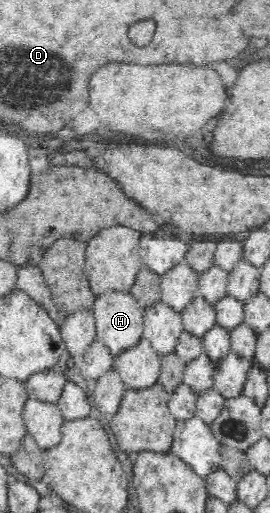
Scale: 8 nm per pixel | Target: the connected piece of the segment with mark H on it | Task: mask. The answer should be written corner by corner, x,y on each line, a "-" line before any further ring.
103,292
95,297
92,312
97,325
96,339
105,343
114,356
143,338
144,308
130,292

